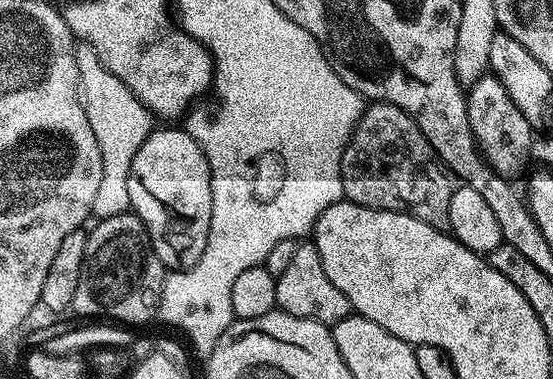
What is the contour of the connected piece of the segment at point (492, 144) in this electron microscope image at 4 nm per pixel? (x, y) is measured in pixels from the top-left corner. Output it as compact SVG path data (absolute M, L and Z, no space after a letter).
M484 74L466 92L468 126L472 126L474 141L478 144L478 153L486 160L486 165L496 174L515 178L522 167L531 159L532 125L520 114L516 102L508 98L504 86L493 74Z

